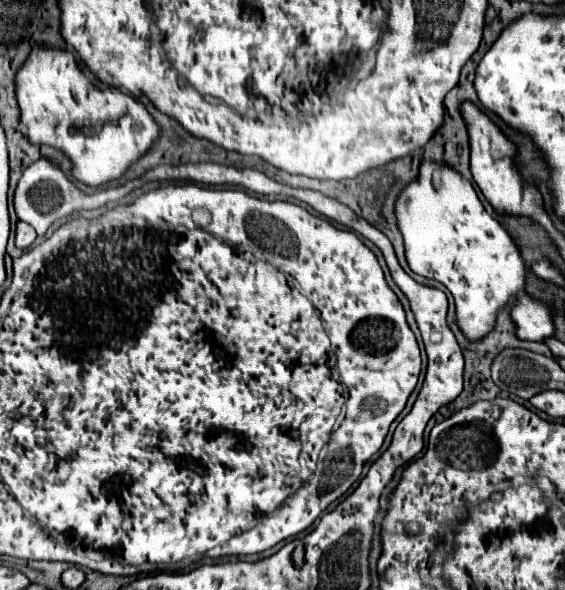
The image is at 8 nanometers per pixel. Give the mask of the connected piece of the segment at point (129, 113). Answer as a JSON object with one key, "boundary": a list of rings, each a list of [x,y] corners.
{"boundary":[[[36,45],[28,55],[24,65],[16,73],[16,101],[20,107],[20,127],[24,137],[32,145],[50,145],[68,155],[72,163],[72,175],[84,185],[98,187],[108,181],[118,179],[128,171],[128,167],[146,155],[150,147],[160,137],[162,129],[154,117],[146,111],[144,103],[130,101],[130,95],[118,89],[98,89],[90,79],[80,71],[74,55],[64,49],[52,49],[46,45]]]}

